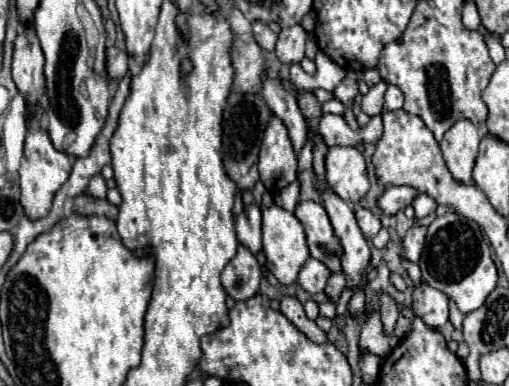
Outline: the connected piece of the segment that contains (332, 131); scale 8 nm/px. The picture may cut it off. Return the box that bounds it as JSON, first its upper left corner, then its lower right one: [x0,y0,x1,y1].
[319,113,383,147]

